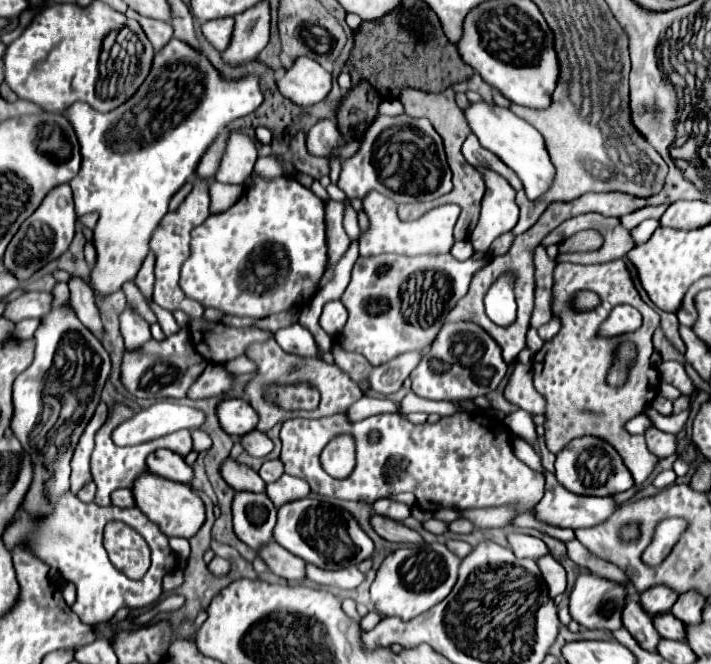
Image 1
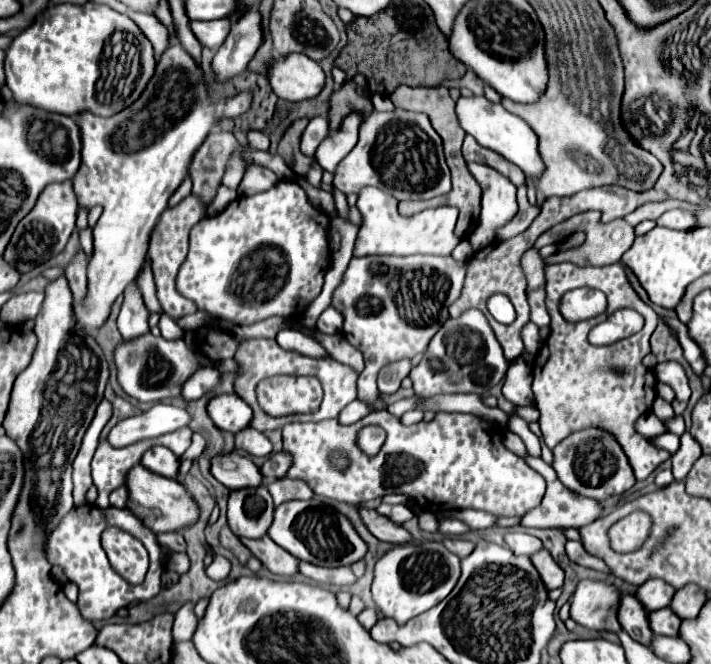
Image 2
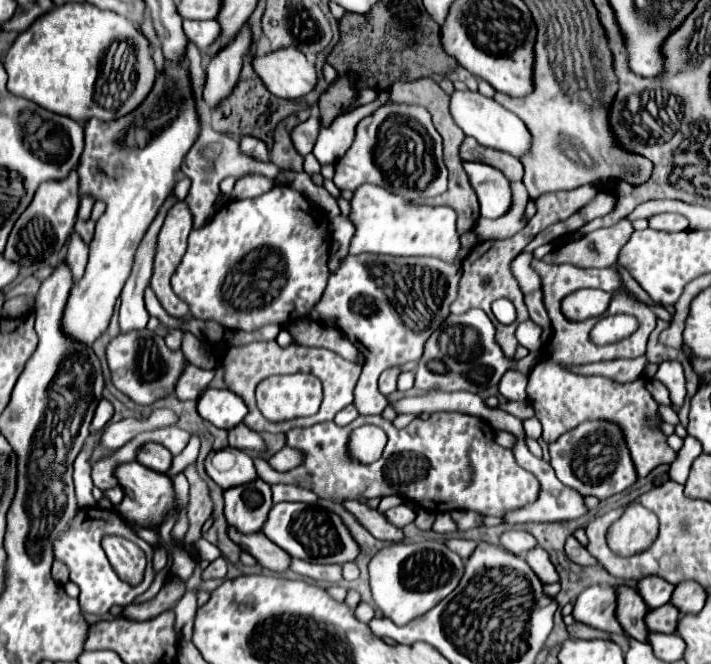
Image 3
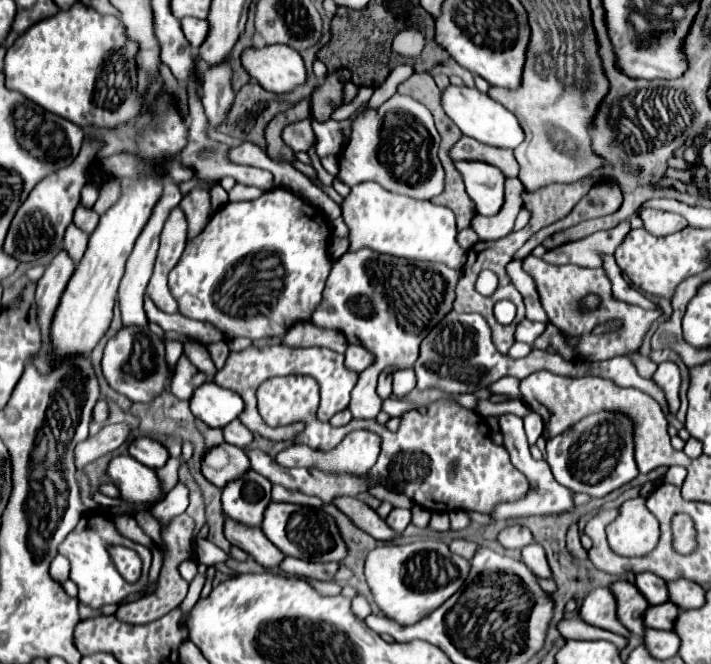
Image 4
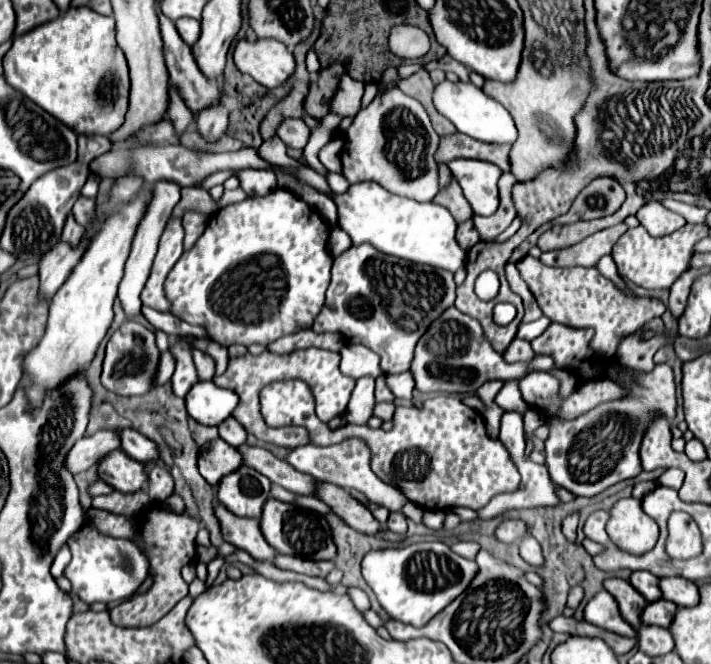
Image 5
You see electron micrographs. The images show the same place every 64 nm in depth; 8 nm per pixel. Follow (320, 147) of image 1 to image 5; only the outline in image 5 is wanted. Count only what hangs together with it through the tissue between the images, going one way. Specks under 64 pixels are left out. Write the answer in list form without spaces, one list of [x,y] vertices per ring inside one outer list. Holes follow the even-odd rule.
[[[288,118],[280,124],[278,128],[278,138],[288,146],[288,148],[304,148],[310,138],[310,128],[306,126],[304,120]]]

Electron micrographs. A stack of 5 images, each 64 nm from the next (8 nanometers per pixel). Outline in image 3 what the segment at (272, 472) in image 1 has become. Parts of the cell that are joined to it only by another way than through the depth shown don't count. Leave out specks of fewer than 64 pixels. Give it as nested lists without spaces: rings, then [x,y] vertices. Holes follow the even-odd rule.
[[[284,446],[280,452],[276,452],[274,456],[268,458],[268,464],[276,472],[288,472],[288,470],[296,468],[300,462],[302,462],[302,454],[296,448],[288,448],[288,446]]]

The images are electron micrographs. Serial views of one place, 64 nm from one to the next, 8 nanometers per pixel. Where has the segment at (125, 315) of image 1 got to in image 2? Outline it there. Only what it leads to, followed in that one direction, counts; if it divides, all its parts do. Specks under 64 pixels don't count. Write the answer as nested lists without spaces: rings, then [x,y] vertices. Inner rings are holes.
[[[136,282],[124,290],[124,304],[118,316],[118,330],[124,340],[136,340],[138,336],[144,336],[146,332],[150,332],[148,310],[136,288]]]

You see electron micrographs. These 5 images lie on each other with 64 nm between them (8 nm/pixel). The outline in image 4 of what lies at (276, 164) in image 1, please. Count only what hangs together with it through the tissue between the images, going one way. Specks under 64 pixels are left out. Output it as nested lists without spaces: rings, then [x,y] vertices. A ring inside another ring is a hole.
[[[238,182],[238,184],[228,192],[228,196],[230,196],[230,200],[250,200],[250,198],[258,198],[262,192],[264,192],[262,188],[246,186],[246,184],[240,184],[240,182]]]

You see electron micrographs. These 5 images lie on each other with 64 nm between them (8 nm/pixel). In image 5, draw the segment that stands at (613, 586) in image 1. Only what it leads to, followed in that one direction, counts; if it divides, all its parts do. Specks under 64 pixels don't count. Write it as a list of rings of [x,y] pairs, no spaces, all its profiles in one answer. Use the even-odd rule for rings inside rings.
[[[600,590],[596,596],[588,600],[584,608],[584,620],[622,636],[630,636],[630,638],[636,636],[636,630],[622,620],[614,596],[610,596],[606,590]]]

